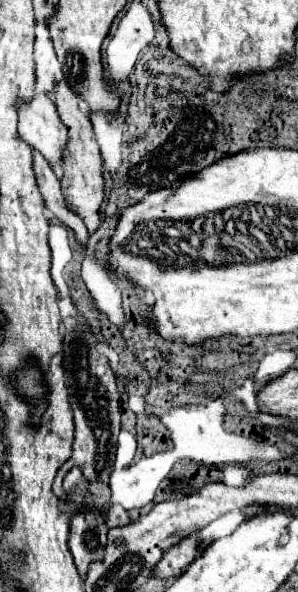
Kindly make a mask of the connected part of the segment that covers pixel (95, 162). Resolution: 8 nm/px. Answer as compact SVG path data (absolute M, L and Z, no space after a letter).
M56 82L54 90L50 92L52 98L56 98L56 108L58 114L62 118L62 122L68 128L68 144L64 146L64 164L62 164L62 192L64 198L70 206L70 210L74 210L86 224L88 232L96 232L100 226L100 204L104 198L104 178L102 178L102 158L100 158L100 148L94 136L94 128L88 120L88 116L84 114L84 110L80 108L80 96L64 82Z

